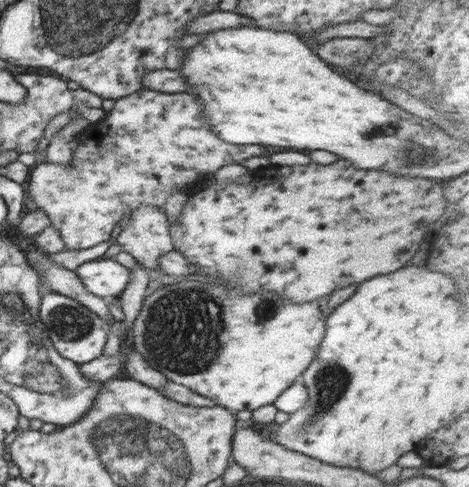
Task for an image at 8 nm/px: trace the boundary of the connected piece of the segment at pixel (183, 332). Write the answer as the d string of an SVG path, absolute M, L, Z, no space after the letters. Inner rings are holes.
M181 277L178 282L164 285L146 296L133 323L132 338L134 350L154 370L237 413L273 404L303 374L320 350L326 330L325 320L326 314L320 311L317 300L296 304L289 298L281 298L273 290L240 294L238 288L224 289L221 284Z

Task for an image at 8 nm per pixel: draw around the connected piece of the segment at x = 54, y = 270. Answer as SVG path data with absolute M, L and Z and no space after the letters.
M37 248L35 251L25 254L29 264L35 264L42 269L42 275L46 279L48 290L68 296L80 302L95 312L108 325L115 322L108 310L109 301L106 298L92 294L84 287L82 280L74 274L74 271L67 270L53 263L51 254Z

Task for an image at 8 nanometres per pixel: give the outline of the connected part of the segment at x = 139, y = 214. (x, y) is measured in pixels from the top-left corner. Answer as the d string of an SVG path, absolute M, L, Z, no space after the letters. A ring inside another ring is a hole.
M140 206L140 208L134 210L127 226L116 234L117 244L122 247L122 251L131 254L134 260L150 270L160 270L157 260L160 256L174 251L169 232L169 221L160 208Z

